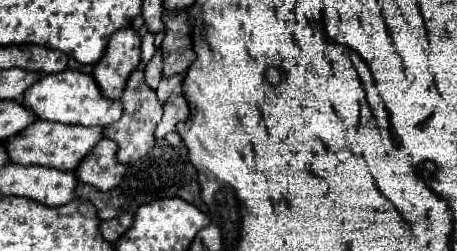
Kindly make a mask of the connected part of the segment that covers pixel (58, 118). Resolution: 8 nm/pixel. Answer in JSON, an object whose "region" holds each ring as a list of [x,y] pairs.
{"region":[[[60,71],[54,75],[40,77],[32,87],[28,87],[20,99],[22,107],[32,111],[38,119],[64,123],[64,125],[84,125],[84,127],[108,127],[122,117],[122,103],[104,99],[98,91],[96,81],[80,71]]]}

